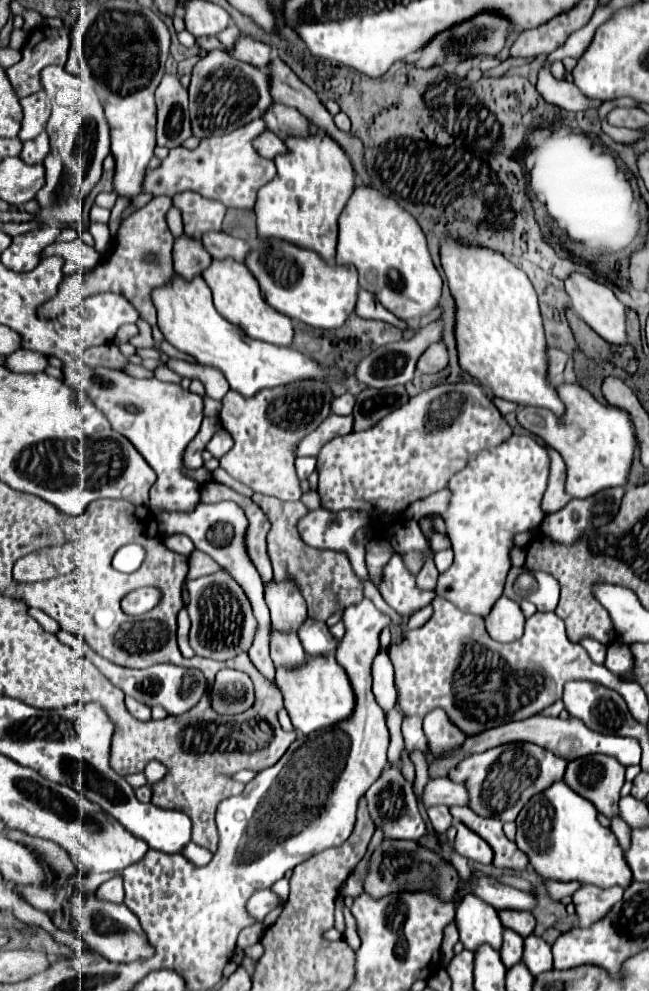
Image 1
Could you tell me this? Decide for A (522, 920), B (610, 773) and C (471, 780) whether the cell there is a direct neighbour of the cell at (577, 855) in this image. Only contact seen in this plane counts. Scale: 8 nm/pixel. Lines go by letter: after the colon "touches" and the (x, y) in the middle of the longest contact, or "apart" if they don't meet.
A: apart
B: touches (580, 795)
C: touches (536, 794)

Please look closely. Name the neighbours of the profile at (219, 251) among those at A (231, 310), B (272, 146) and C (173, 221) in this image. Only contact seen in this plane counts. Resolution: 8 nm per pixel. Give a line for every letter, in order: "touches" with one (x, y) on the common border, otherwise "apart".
A: touches (228, 257)
B: apart
C: apart

